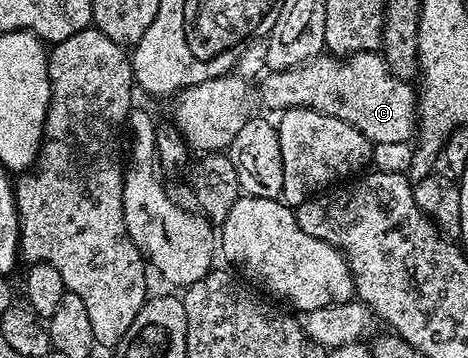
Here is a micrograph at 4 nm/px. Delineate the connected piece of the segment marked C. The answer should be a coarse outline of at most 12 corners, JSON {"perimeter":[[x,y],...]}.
{"perimeter":[[324,53],[274,72],[308,107],[372,145],[416,134],[416,88],[382,54]]}

